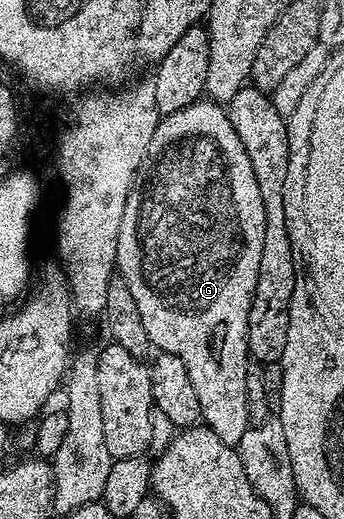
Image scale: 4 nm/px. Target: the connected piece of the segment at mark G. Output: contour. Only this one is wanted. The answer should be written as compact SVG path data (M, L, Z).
M214 101L207 103L191 103L180 111L172 110L159 120L153 133L153 141L149 141L149 149L143 158L143 164L135 173L135 180L129 189L129 197L125 201L125 213L121 216L121 233L117 233L118 274L125 277L125 285L129 285L129 293L133 293L133 301L137 301L137 313L141 313L141 322L145 325L145 333L149 333L152 348L162 353L173 353L185 361L185 369L189 369L189 378L193 381L193 390L201 400L202 422L225 445L238 448L241 437L245 437L249 426L249 409L245 405L245 373L249 356L247 354L247 322L249 309L257 289L257 273L261 269L261 244L265 242L265 205L261 201L261 189L257 185L257 173L253 165L249 165L249 153L245 153L245 145L241 145L241 137L237 137L237 129L229 121L226 110Z

